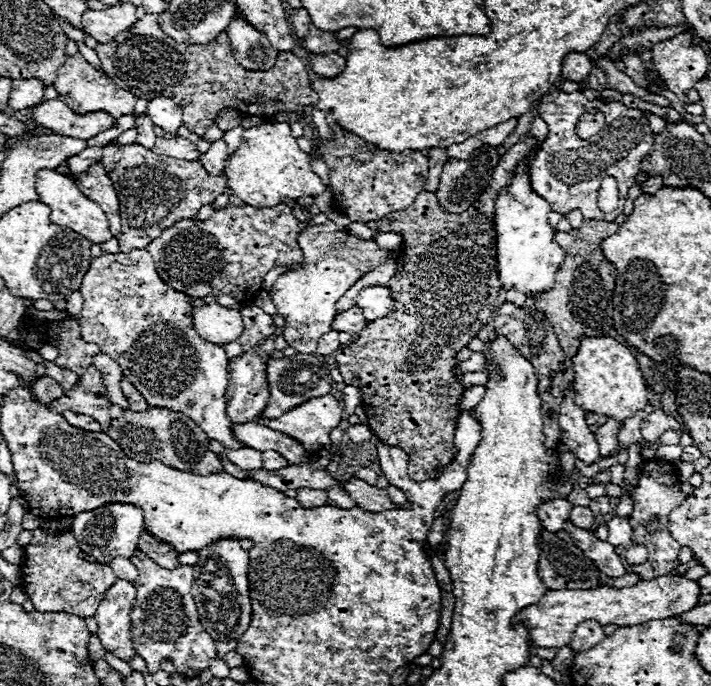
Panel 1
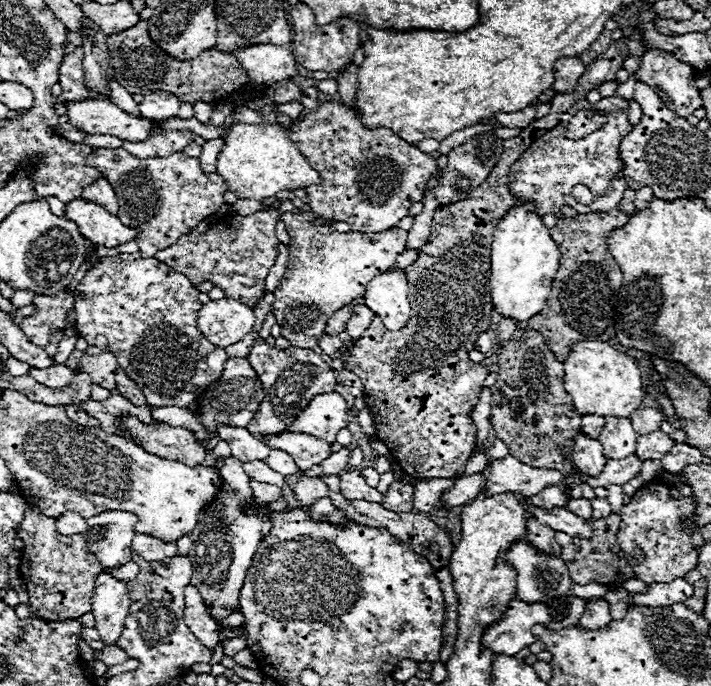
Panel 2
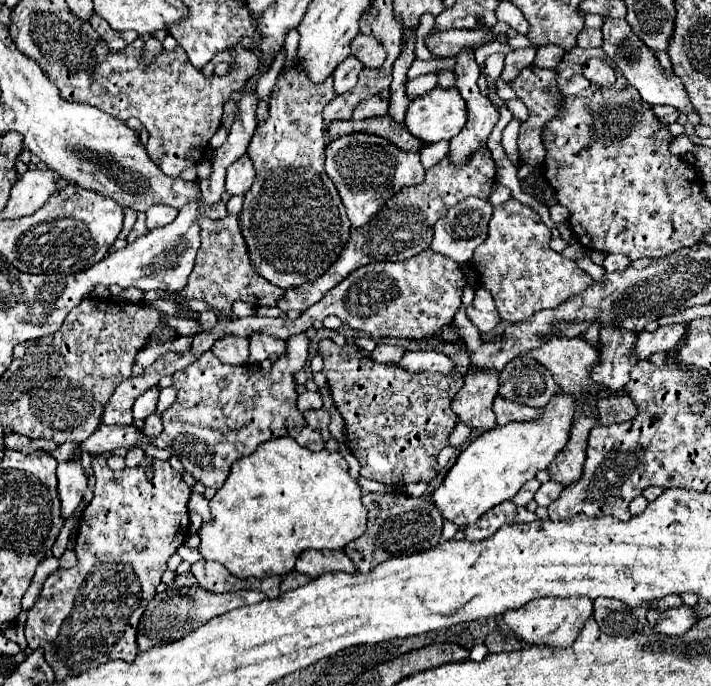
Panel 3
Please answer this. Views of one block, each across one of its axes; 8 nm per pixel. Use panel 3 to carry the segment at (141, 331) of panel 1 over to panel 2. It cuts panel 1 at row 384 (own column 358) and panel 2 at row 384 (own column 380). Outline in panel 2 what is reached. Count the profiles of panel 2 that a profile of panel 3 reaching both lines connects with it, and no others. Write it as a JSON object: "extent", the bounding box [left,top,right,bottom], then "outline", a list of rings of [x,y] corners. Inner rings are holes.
{"extent":[74,252,228,408],"outline":[[[140,252],[106,256],[86,272],[74,290],[74,328],[90,346],[98,346],[116,356],[120,368],[138,382],[150,406],[192,408],[196,396],[222,376],[224,362],[228,360],[224,348],[210,344],[196,326],[198,310],[202,308],[198,296],[198,288],[184,274],[172,272],[170,266],[156,258],[142,258]]]}

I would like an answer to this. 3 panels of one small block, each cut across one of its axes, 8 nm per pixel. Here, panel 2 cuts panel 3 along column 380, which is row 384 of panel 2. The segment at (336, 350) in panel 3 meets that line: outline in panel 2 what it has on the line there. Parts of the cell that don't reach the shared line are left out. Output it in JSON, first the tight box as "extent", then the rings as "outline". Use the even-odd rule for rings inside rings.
{"extent":[340,113,561,480],"outline":[[[550,113],[538,118],[522,128],[522,132],[510,140],[504,140],[504,152],[500,154],[490,178],[482,182],[482,186],[474,188],[470,196],[456,204],[440,206],[434,212],[434,224],[430,232],[430,242],[418,252],[418,262],[406,268],[406,276],[410,280],[410,300],[412,300],[412,318],[410,326],[402,330],[388,330],[380,317],[374,316],[370,330],[358,340],[352,342],[350,348],[340,352],[344,360],[344,368],[358,374],[364,384],[366,406],[374,414],[376,436],[390,448],[398,466],[416,480],[424,478],[460,478],[464,474],[464,466],[476,448],[476,426],[470,420],[474,404],[482,392],[482,384],[488,376],[486,366],[474,364],[468,358],[468,352],[474,348],[476,338],[490,328],[490,314],[494,310],[490,298],[490,242],[494,228],[508,214],[512,206],[516,206],[516,198],[508,194],[508,170],[518,160],[522,150],[530,146],[536,138],[546,134],[561,122],[561,113]]]}

